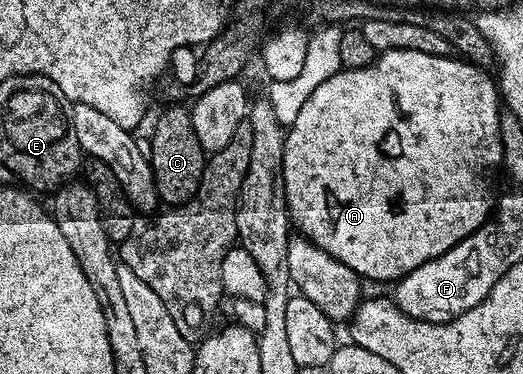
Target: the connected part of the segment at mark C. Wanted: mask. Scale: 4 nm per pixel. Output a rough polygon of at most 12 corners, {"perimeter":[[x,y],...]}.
{"perimeter":[[191,110],[152,127],[152,181],[164,205],[187,203],[206,152]]}

